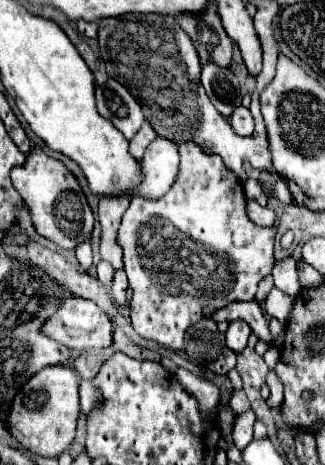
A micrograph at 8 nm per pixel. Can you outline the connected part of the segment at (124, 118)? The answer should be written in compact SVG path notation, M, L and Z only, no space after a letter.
M108 80L96 88L96 106L98 112L108 118L128 140L134 138L144 122L140 104L116 80Z

